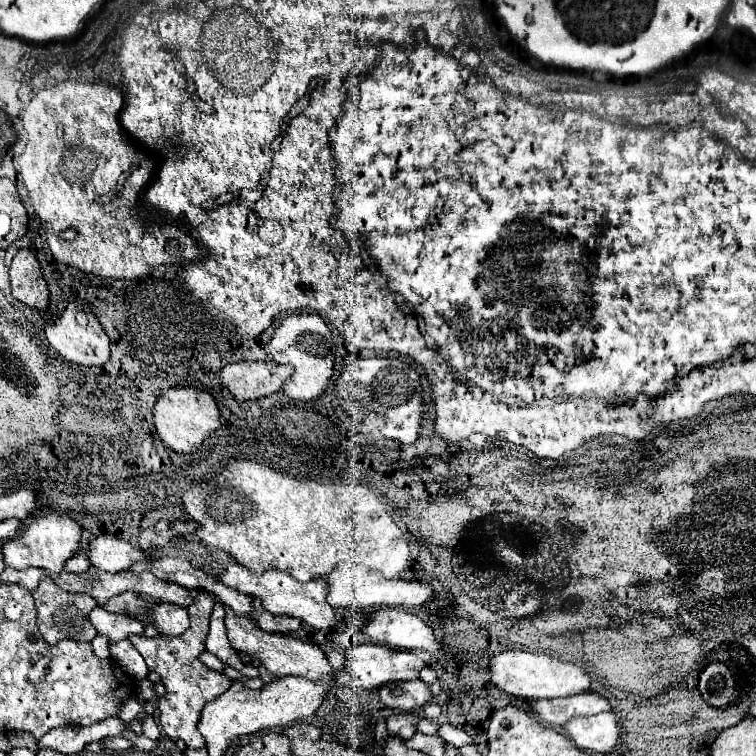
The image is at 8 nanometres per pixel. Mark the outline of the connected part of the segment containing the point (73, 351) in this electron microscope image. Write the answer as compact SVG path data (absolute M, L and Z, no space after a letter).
M70 300L64 314L52 326L46 326L46 340L70 362L84 366L104 366L110 358L110 340L94 312L80 300Z

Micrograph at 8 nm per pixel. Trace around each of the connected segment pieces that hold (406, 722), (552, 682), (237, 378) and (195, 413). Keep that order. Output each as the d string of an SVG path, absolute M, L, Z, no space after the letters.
M402 712L402 714L394 714L394 716L388 716L386 718L386 728L390 734L394 736L400 736L404 740L412 738L416 734L416 726L420 722L420 716L412 714L412 712Z
M502 652L490 662L492 684L504 690L510 696L522 700L538 700L538 698L568 698L576 694L590 692L590 676L572 662L562 662L546 654L530 654L530 652Z
M242 361L224 366L220 380L236 400L256 400L284 390L292 372L292 366L278 366L274 362Z
M170 388L154 404L154 428L162 444L174 452L192 452L220 426L220 412L212 394L196 388Z

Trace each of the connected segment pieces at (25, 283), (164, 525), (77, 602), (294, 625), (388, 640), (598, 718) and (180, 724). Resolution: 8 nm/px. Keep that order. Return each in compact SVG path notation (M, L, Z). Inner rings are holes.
M18 250L10 266L12 294L26 306L48 306L48 286L40 272L40 262L30 250Z
M160 520L154 528L148 528L148 530L142 530L140 532L138 546L142 550L148 550L148 548L154 548L154 546L162 546L168 540L174 540L174 538L178 538L178 536L172 532L170 524L166 520Z
M48 578L40 580L38 588L32 592L32 598L34 598L36 610L38 610L38 616L36 616L38 628L48 644L56 644L58 640L64 640L64 638L72 638L72 640L80 640L80 642L92 642L96 638L98 632L92 628L92 624L88 624L88 612L96 606L96 602L92 598L82 596L82 594L62 592Z
M254 598L254 608L256 608L256 624L264 630L264 632L296 632L302 628L302 622L296 620L296 618L290 618L290 616L274 616L270 614L262 604L260 600Z
M394 608L376 610L368 618L364 632L372 636L372 640L398 650L424 650L424 652L440 650L440 644L434 638L432 628L416 614L406 610Z
M614 712L596 714L590 718L576 718L564 726L574 740L574 744L582 750L594 752L612 752L618 744L618 722Z
M200 590L194 596L194 602L186 606L188 616L190 616L190 628L184 632L184 636L178 638L146 638L146 636L130 636L132 646L142 654L148 670L160 674L160 682L166 688L166 694L158 700L158 722L162 730L170 738L180 738L186 742L188 748L204 748L204 736L198 732L198 722L200 722L200 712L202 708L224 694L230 688L230 678L224 676L222 672L210 670L206 664L200 662L200 654L206 652L206 636L208 636L208 618L212 614L214 606L214 596L208 594L206 590Z

